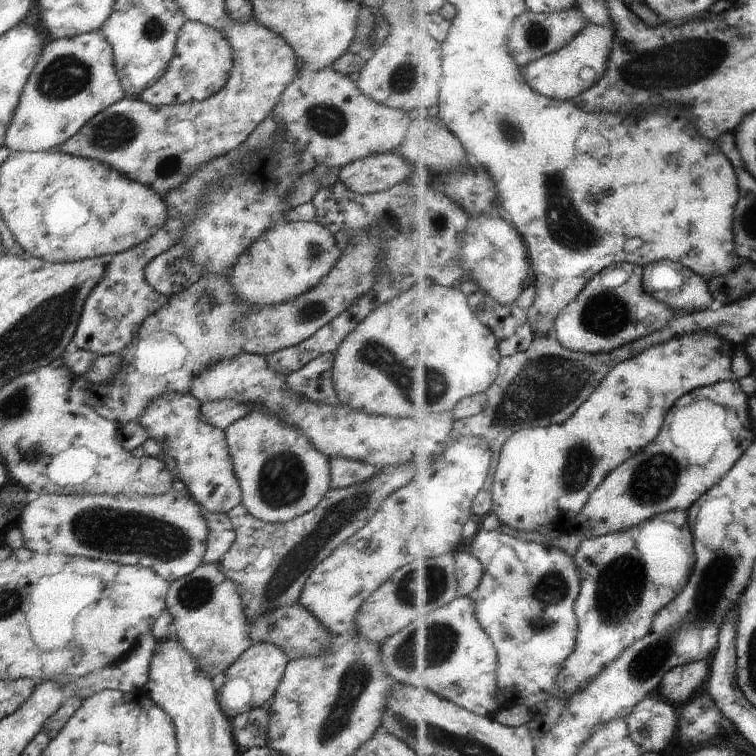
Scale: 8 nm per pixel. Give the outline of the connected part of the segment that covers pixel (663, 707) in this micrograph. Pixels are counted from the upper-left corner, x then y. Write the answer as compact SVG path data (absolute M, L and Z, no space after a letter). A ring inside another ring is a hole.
M659 693L645 698L626 719L633 739L646 754L664 752L679 732L674 706L668 700L664 702Z

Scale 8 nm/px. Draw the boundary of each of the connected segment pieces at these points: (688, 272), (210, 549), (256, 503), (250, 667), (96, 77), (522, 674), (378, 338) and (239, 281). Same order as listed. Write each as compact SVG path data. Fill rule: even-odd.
M660 261L645 266L645 289L659 301L667 305L674 305L675 309L687 308L689 312L703 311L715 307L713 291L710 290L709 281L701 274L694 272L690 267L676 261ZM658 266L672 266L678 274L678 288L674 290L656 290L652 288L652 274Z
M201 506L202 516L208 527L207 549L203 563L220 563L230 550L236 533L227 513L211 513Z
M254 410L225 428L224 434L232 457L234 472L241 491L241 504L252 516L267 523L282 524L309 513L324 498L330 488L331 466L325 457L295 427L282 422L275 413Z
M252 643L224 672L226 681L240 677L250 684L250 702L240 710L223 710L224 714L233 718L272 700L288 663L288 657L277 646L270 643Z
M99 30L82 33L72 38L54 39L43 48L39 61L27 78L13 119L5 130L5 147L11 151L31 153L56 150L95 114L120 102L126 96L114 66L113 48Z
M498 527L496 530L486 530L484 528L475 536L472 542L472 551L478 559L482 561L485 566L485 575L480 585L480 588L475 596L477 602L477 614L480 618L482 626L486 629L486 632L493 638L494 644L497 646L499 652L499 673L500 673L500 686L502 690L508 690L508 692L514 692L514 702L518 704L525 704L528 707L535 709L537 706L548 700L550 697L557 695L559 689L558 675L561 673L562 667L565 665L569 656L577 649L579 633L580 633L580 620L577 615L577 600L581 596L583 589L580 567L578 566L576 557L572 558L556 550L556 548L546 548L544 544L540 542L534 542L534 540L524 540L520 537L512 537L510 534L502 532Z
M438 283L414 284L407 291L390 299L386 304L373 310L343 341L336 349L335 359L332 367L332 378L334 388L339 396L339 402L348 405L351 409L374 413L377 415L388 415L392 418L414 418L419 415L428 416L430 413L452 413L466 397L475 394L486 393L487 390L497 382L501 376L501 360L503 354L501 347L498 348L499 340L491 326L488 326L478 314L474 314L471 296L464 294L465 291L456 287L447 287Z
M280 220L239 256L230 275L231 283L237 297L251 305L283 303L313 289L332 270L341 254L334 235L315 220Z

